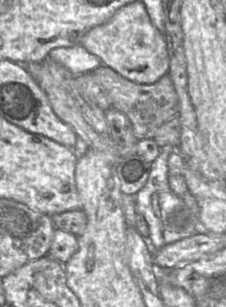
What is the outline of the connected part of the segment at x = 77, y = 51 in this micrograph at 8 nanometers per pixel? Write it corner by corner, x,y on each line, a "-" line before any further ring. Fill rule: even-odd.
80,43
52,49
47,58
62,64
74,75
92,72
102,65
101,60
89,53

